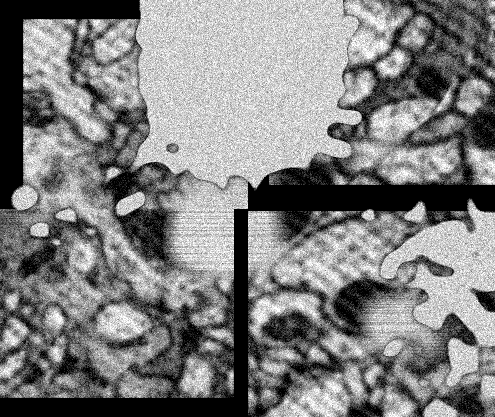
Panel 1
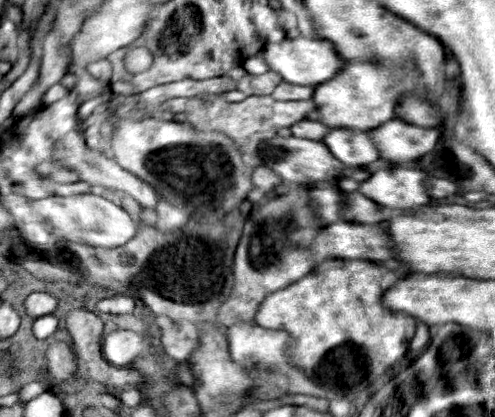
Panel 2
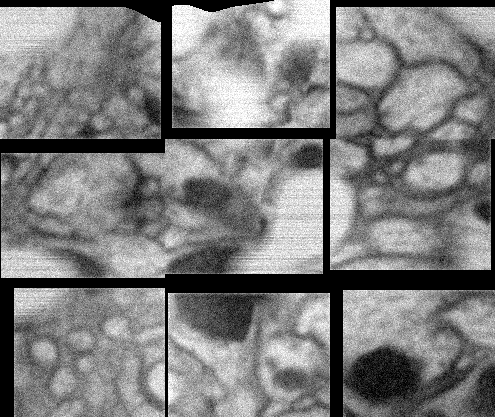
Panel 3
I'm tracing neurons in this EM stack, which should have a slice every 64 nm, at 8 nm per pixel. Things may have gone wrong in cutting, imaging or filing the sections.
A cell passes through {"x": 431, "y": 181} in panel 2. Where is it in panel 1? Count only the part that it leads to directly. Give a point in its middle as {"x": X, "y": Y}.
{"x": 474, "y": 93}

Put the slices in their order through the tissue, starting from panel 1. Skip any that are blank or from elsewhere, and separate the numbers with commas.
1, 3, 2

